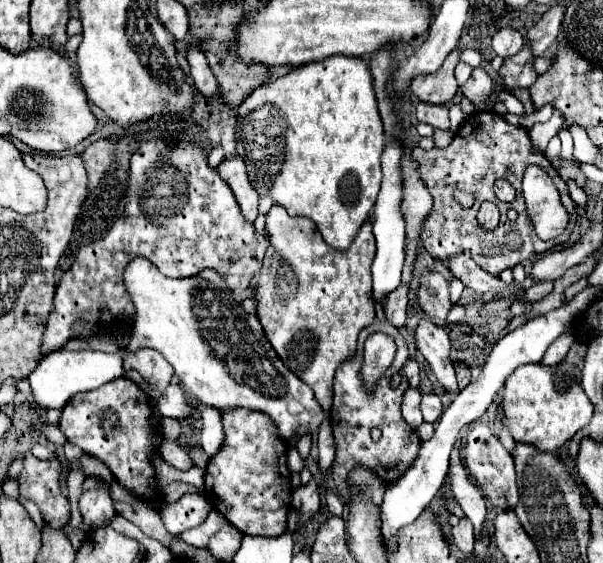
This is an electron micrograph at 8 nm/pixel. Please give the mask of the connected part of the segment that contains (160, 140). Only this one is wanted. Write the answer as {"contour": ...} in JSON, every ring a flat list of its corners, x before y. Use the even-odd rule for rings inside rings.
{"contour":[[171,135,163,137,151,137,147,141,141,141,139,149,131,157,131,169,129,169,129,189,127,189,127,203,123,215,119,215,107,235,95,243,89,243,79,249,73,265,63,273,57,293,55,293,55,309,49,315,43,345,41,345,41,357,49,351,59,349,63,343,67,343,73,337,71,325,75,319,93,319,101,321,101,309,107,305,107,309,113,313,117,327,131,327,133,319,133,303,129,301,129,295,125,293,123,285,123,269,129,259,143,255,149,261,153,261,161,273,169,277,189,277,193,273,199,273,205,267,217,269,227,285,237,295,237,301,243,301,247,297,255,295,255,287,251,287,251,277,261,269,265,249,269,245,267,231,259,233,253,223,245,221,233,191,229,191,229,185,221,179,219,171,209,167,205,149,187,139,173,141]]}

